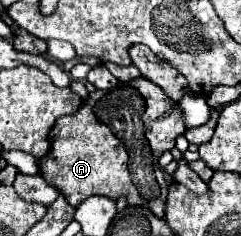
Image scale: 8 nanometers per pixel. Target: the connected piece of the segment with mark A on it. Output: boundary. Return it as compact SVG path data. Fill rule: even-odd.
M138 77L128 83L120 83L108 91L94 91L84 101L82 107L66 117L56 119L54 127L50 129L50 151L48 155L38 159L40 175L56 185L62 195L70 201L70 205L78 207L84 199L92 195L104 195L110 199L118 199L128 195L130 205L144 205L152 209L154 215L164 217L164 201L168 193L168 181L164 179L164 171L158 165L160 155L166 149L172 149L176 137L186 131L186 123L182 111L176 103L152 81Z

